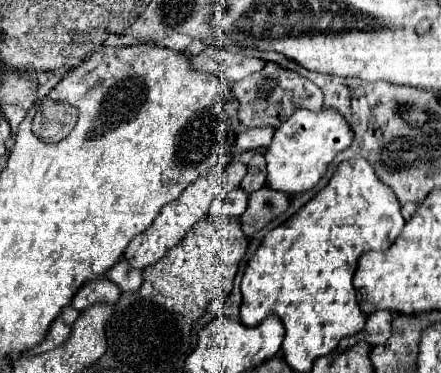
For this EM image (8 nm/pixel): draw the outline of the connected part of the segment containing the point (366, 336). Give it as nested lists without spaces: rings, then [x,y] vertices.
[[[374,311],[374,315],[368,315],[366,327],[356,337],[346,337],[338,345],[338,351],[344,351],[346,347],[354,345],[356,341],[368,341],[370,345],[380,345],[388,341],[390,337],[390,319],[392,311]]]

